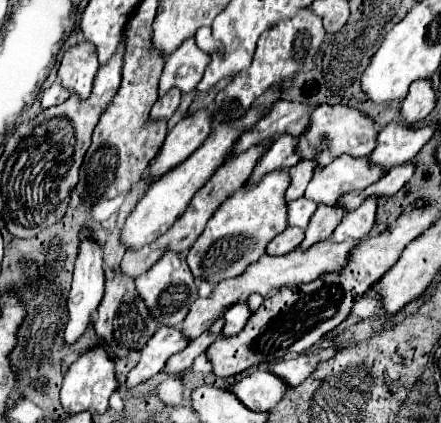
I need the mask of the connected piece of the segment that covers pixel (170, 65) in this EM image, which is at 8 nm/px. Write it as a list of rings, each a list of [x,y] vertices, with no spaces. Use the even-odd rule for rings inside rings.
[[[195,37],[187,39],[187,43],[181,43],[177,51],[165,59],[159,95],[165,95],[171,87],[179,87],[183,93],[195,89],[209,61],[209,55],[199,51],[195,45]]]

